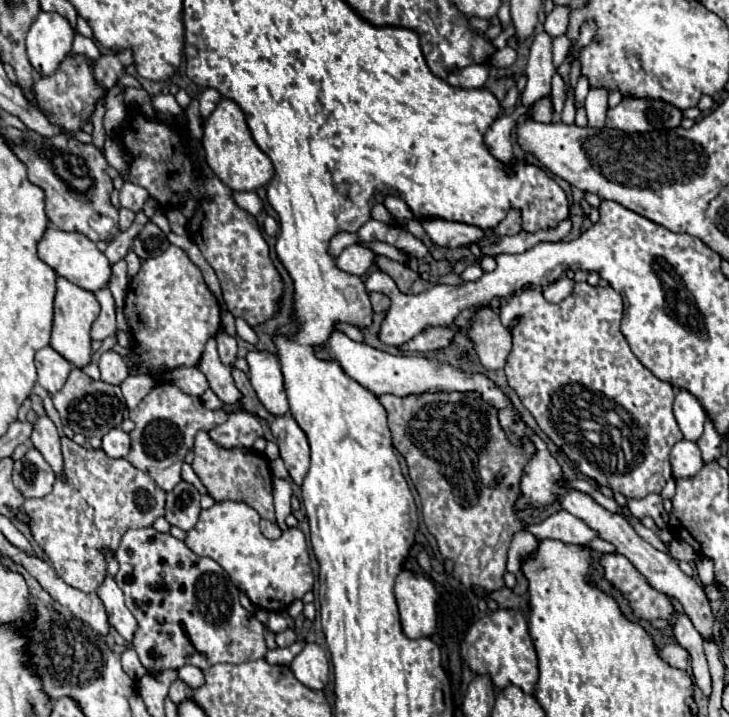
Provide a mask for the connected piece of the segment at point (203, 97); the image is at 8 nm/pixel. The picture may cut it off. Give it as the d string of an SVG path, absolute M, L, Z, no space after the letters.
M206 88L200 94L200 114L202 114L202 118L208 118L212 114L212 110L216 108L220 98L222 98L222 94L216 88Z

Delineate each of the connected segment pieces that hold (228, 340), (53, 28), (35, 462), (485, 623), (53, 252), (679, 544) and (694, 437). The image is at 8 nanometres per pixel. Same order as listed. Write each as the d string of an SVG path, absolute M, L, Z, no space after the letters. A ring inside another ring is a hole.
M220 332L216 336L216 342L218 342L220 360L222 362L228 362L228 366L232 366L234 360L236 360L236 340L232 336L228 336L226 332Z
M40 12L26 36L26 54L32 68L42 76L52 76L68 56L74 30L66 18L52 12Z
M30 448L24 458L14 462L12 482L24 498L34 498L50 494L56 476L42 454L36 448Z
M496 610L472 624L462 642L462 658L476 674L490 674L494 686L506 688L508 684L514 684L526 694L534 694L538 682L538 658L528 632L528 620L522 612Z
M48 226L44 236L38 242L38 256L50 266L54 268L54 272L58 276L64 276L66 280L70 280L72 284L96 292L100 288L104 288L110 280L110 262L108 258L96 248L96 244L92 240L88 240L84 234L80 232L64 232L64 230L56 230L54 226Z
M672 540L668 546L668 554L674 560L686 560L686 562L694 562L698 558L698 554L694 552L694 548L682 540Z
M678 390L674 400L674 416L686 440L698 442L700 434L704 432L704 418L706 412L702 410L700 402L686 390Z

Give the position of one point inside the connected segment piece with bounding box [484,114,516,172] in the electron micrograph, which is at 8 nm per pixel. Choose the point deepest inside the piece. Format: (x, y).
(497, 138)

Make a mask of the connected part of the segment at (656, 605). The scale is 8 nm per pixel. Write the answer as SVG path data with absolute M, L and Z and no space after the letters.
M602 554L600 566L604 578L626 596L634 616L644 620L670 620L676 612L672 598L648 586L648 580L622 554Z

